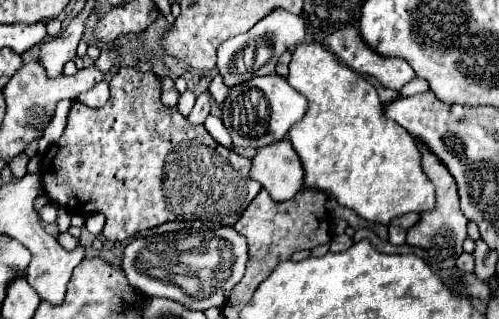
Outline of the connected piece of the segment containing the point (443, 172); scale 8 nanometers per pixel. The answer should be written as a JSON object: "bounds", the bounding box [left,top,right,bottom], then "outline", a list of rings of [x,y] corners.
{"bounds":[406,139,468,269],"outline":[[[416,139],[416,145],[418,145],[418,151],[422,155],[422,169],[428,175],[428,179],[436,185],[436,207],[432,211],[422,213],[420,215],[420,221],[414,227],[408,229],[406,243],[408,245],[418,245],[418,247],[426,249],[428,255],[430,255],[430,261],[436,267],[448,269],[448,267],[454,267],[456,265],[456,257],[462,253],[462,241],[466,239],[466,223],[468,223],[468,219],[460,211],[456,181],[448,173],[446,165],[430,151],[430,147],[424,141],[418,141]]]}

